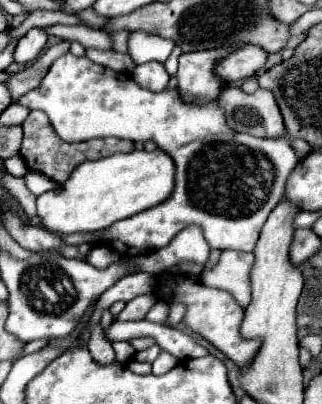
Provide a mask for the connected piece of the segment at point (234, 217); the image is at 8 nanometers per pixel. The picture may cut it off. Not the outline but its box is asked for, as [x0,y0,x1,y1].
[19,53,299,255]

